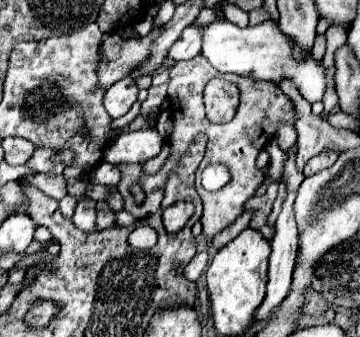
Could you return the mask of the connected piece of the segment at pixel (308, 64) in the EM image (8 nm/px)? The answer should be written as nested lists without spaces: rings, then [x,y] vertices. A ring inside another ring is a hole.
[[[212,21],[210,25],[204,27],[202,33],[202,49],[200,55],[208,59],[208,63],[218,69],[220,73],[236,73],[244,77],[256,77],[264,81],[272,81],[280,85],[284,77],[292,79],[294,85],[298,85],[300,93],[304,99],[310,103],[322,101],[322,95],[326,91],[326,77],[324,77],[324,65],[314,63],[312,55],[306,57],[302,63],[296,63],[292,57],[292,47],[290,41],[280,33],[278,23],[274,21],[264,21],[256,27],[244,27],[240,29],[238,25],[230,21]]]

